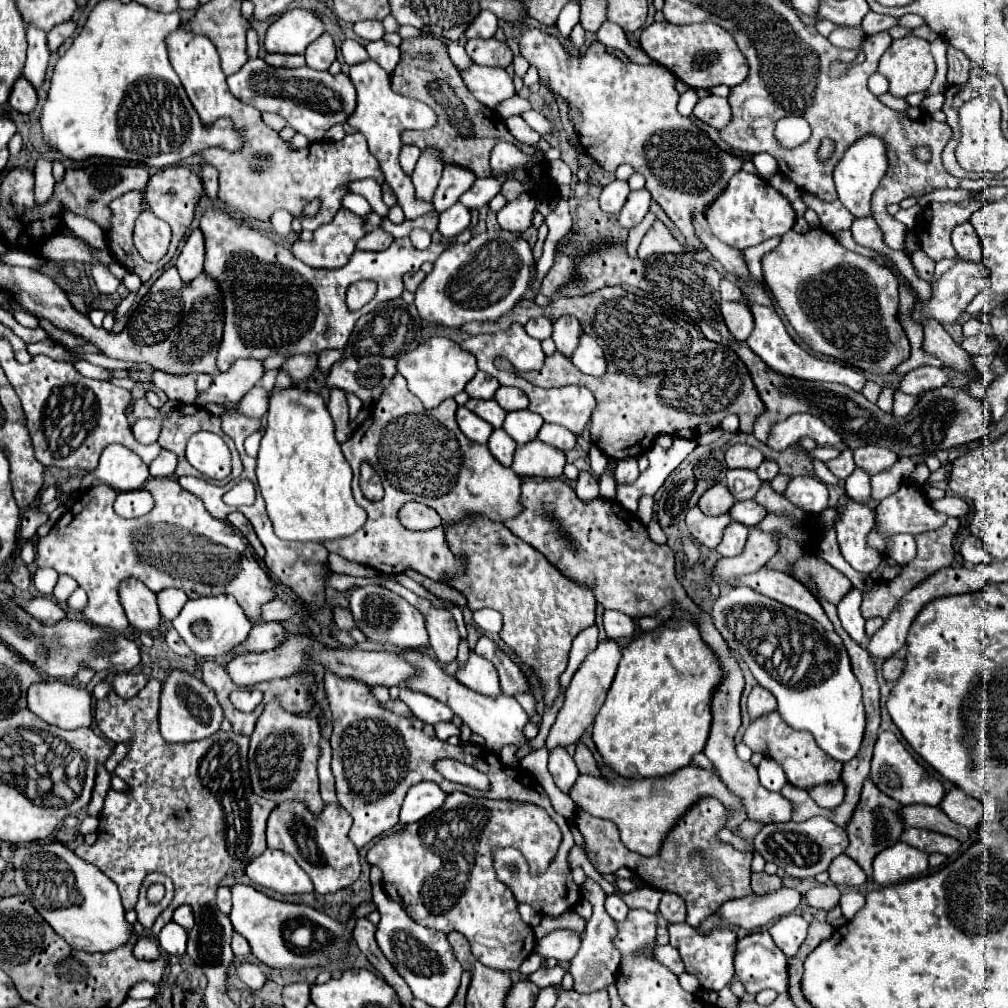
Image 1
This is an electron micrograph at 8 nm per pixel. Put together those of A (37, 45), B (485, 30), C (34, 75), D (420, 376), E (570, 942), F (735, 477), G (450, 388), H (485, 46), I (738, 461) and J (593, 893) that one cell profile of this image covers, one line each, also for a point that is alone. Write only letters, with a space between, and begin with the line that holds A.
A C
B
D G
E
F
H
I
J

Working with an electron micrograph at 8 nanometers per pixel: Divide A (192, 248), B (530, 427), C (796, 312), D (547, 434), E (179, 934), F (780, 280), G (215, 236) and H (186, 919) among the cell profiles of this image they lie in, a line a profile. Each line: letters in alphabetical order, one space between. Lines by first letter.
A
B
C F
D
E
G
H

